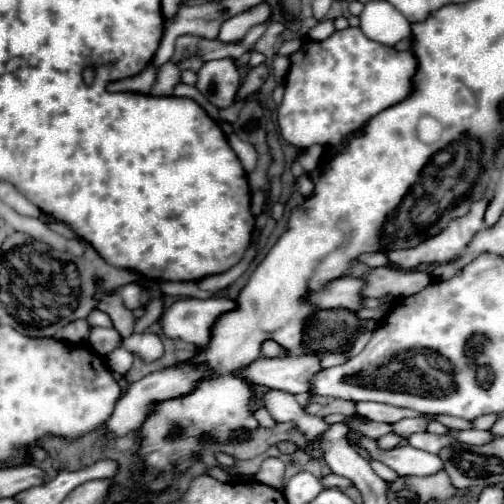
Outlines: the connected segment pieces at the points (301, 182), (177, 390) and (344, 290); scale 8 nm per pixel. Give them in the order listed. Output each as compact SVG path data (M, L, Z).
M301 175L301 177L297 179L297 191L299 191L305 199L309 199L309 197L313 195L313 189L315 189L315 185L313 185L313 181L311 181L307 175Z
M193 361L179 363L179 365L173 365L173 367L167 367L167 369L149 373L147 377L139 379L137 383L133 383L129 387L129 393L117 401L115 411L109 417L109 421L107 421L107 427L115 435L125 435L127 431L139 427L145 421L145 411L153 403L167 401L167 399L177 399L177 397L185 397L185 395L193 393L203 381L209 381L209 379L215 379L215 377L217 377L217 371L213 367L209 367L207 363L193 363Z
M341 277L335 279L333 283L327 283L323 289L309 293L305 297L305 301L313 303L317 309L349 309L349 311L357 311L361 309L361 291L363 281L355 279L355 277Z

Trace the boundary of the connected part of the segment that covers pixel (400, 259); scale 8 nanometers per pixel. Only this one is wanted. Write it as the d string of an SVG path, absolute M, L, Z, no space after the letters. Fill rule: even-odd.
M485 197L485 199L479 199L479 201L475 201L475 203L471 203L471 209L469 209L467 215L457 217L457 219L451 219L451 221L447 223L445 231L437 233L433 239L421 241L417 247L399 249L399 251L381 251L381 253L387 255L389 265L401 267L403 271L411 271L411 269L415 269L415 267L419 267L419 265L423 265L423 263L449 263L449 261L453 261L453 259L461 253L461 249L465 249L465 247L469 245L469 241L473 239L473 235L475 235L477 231L485 229L483 215L485 215L487 205L489 205L489 199L487 199L487 197Z

